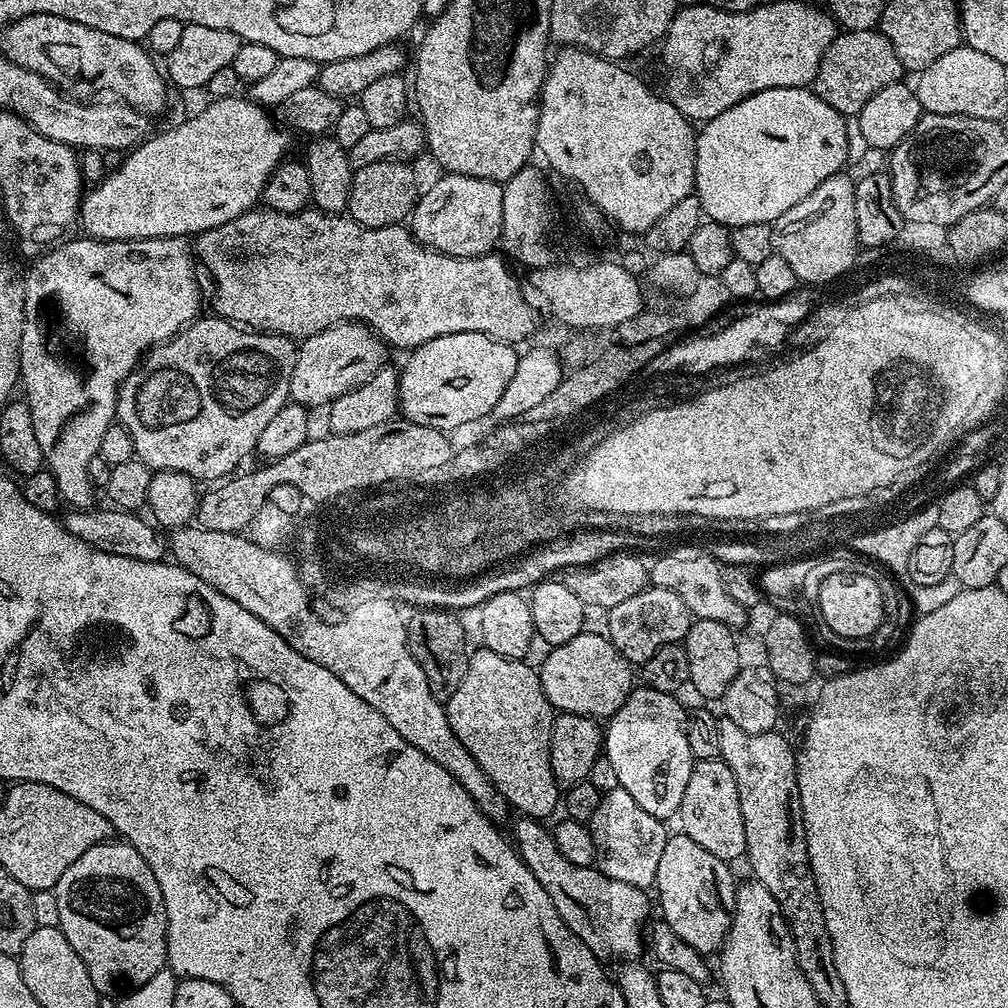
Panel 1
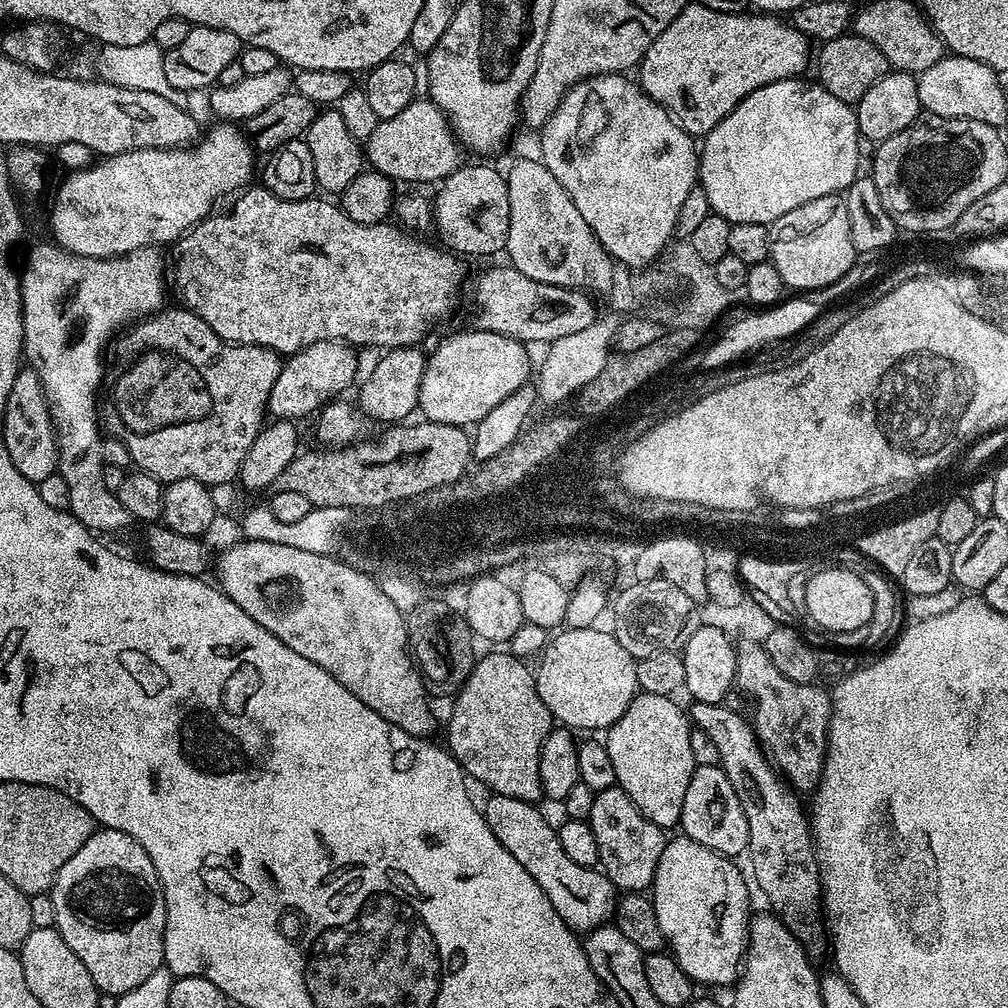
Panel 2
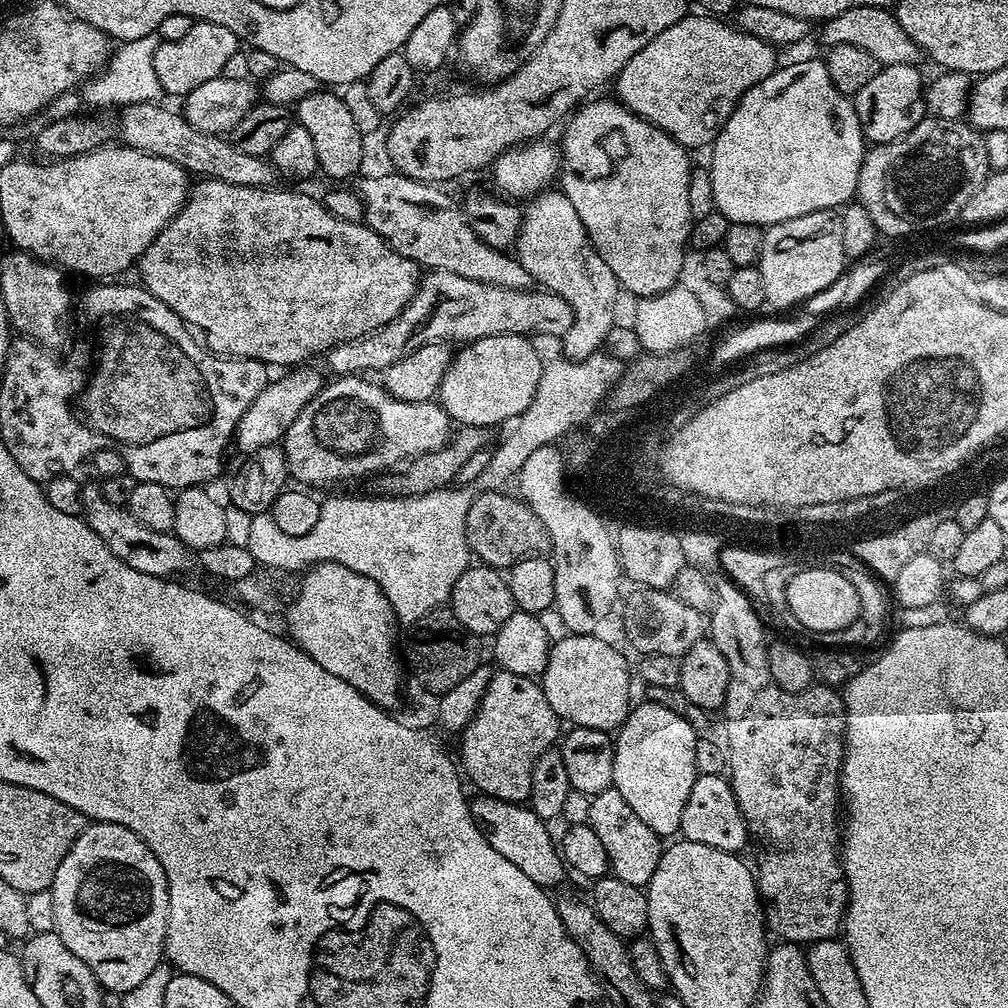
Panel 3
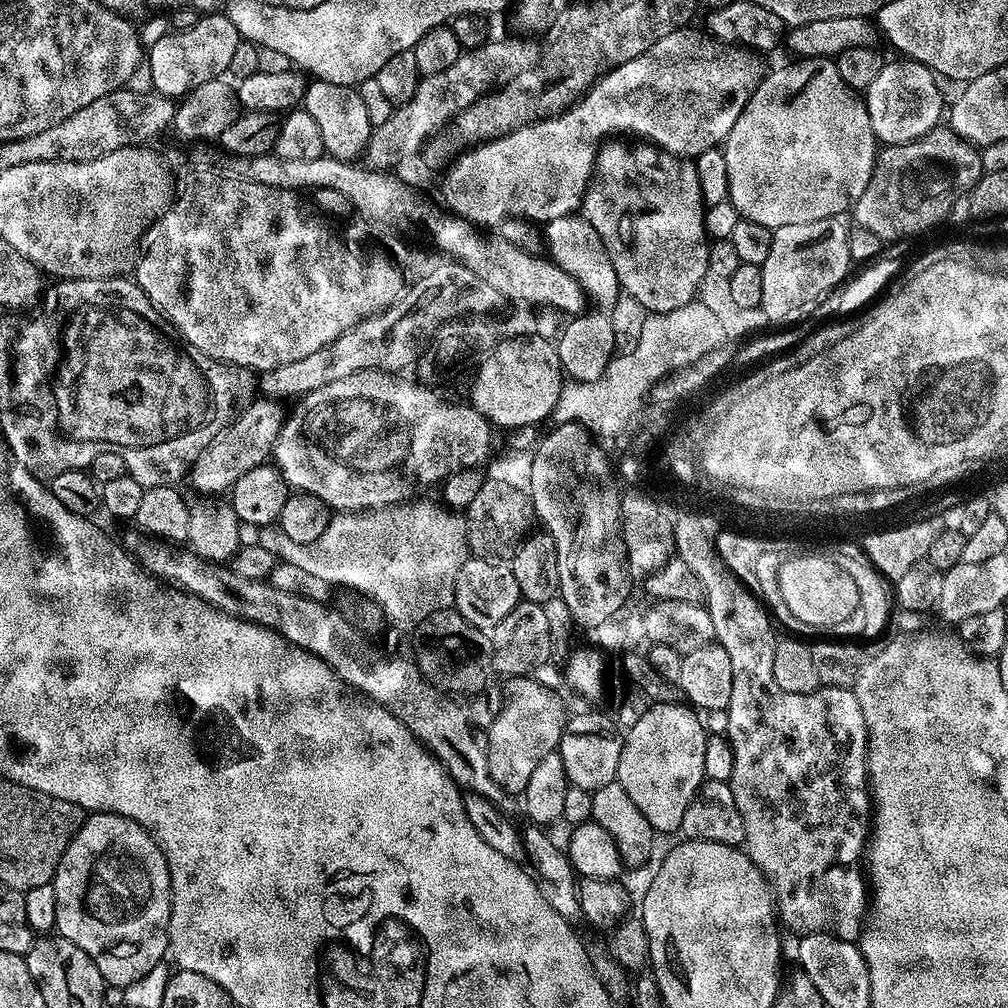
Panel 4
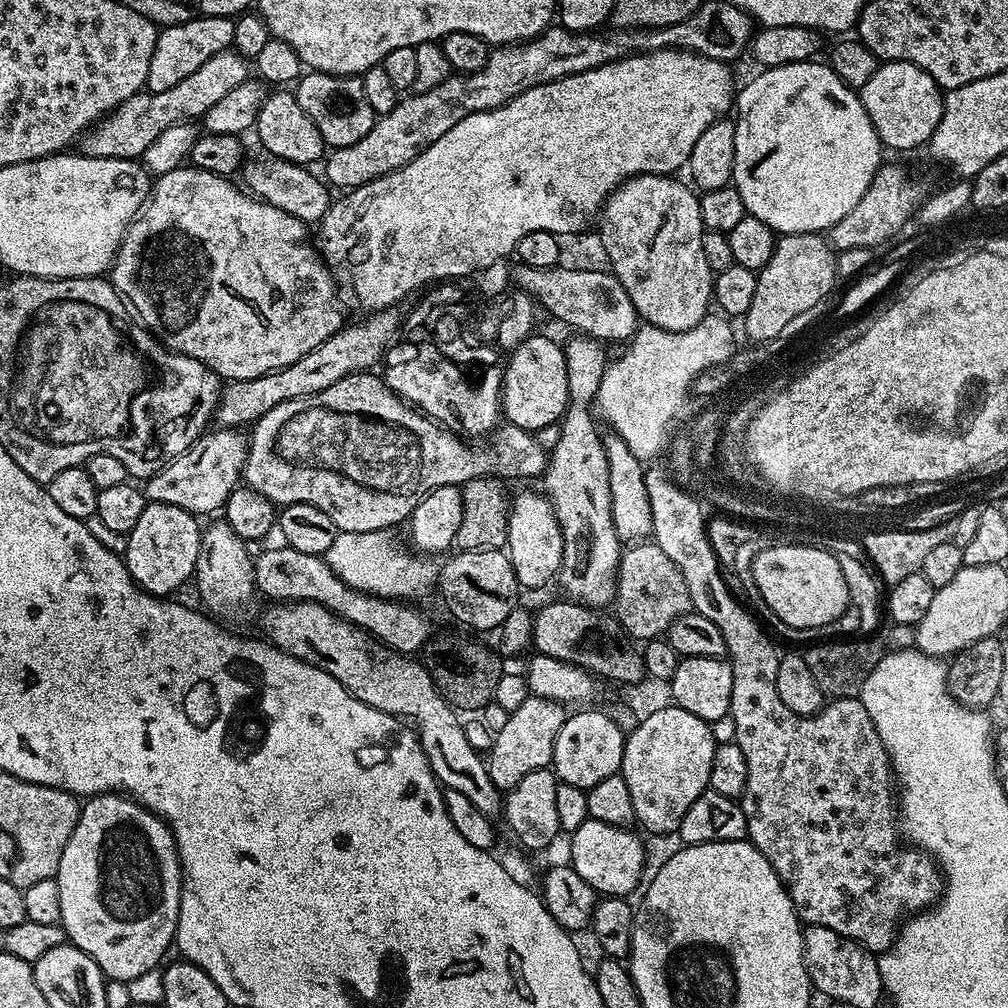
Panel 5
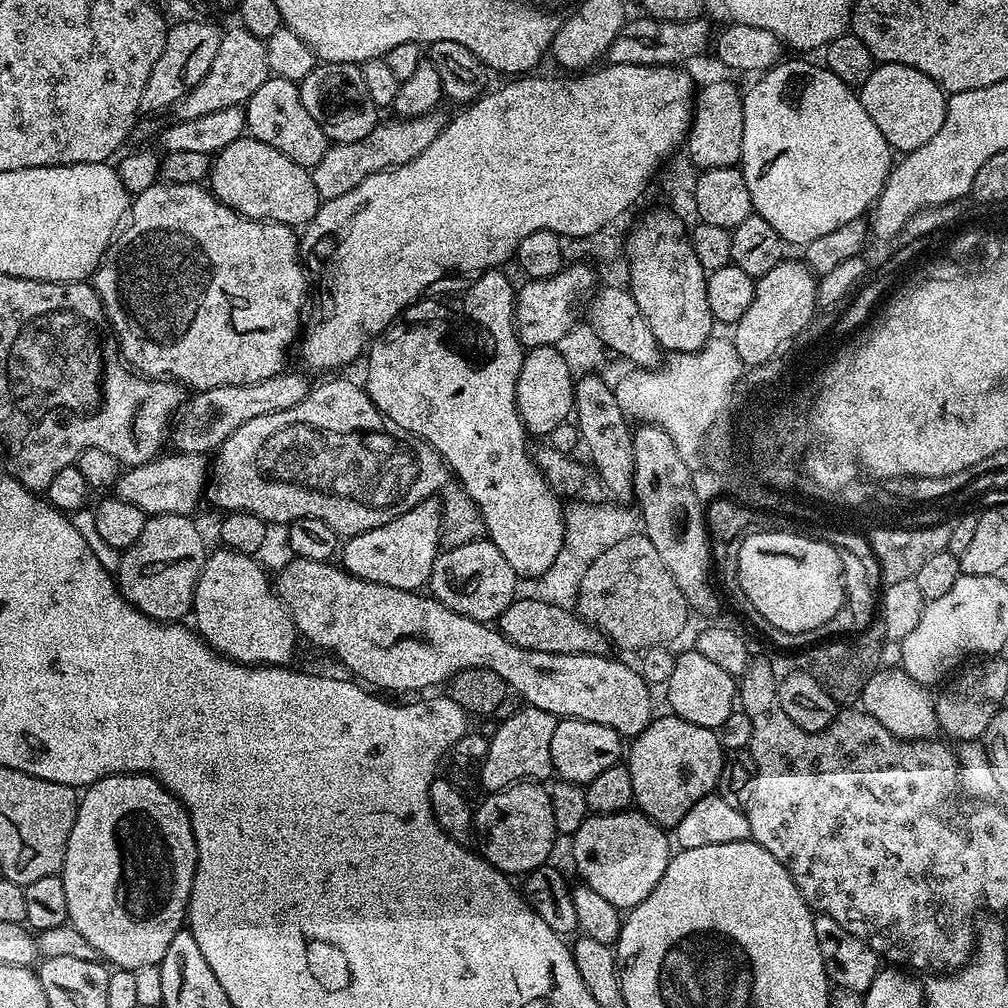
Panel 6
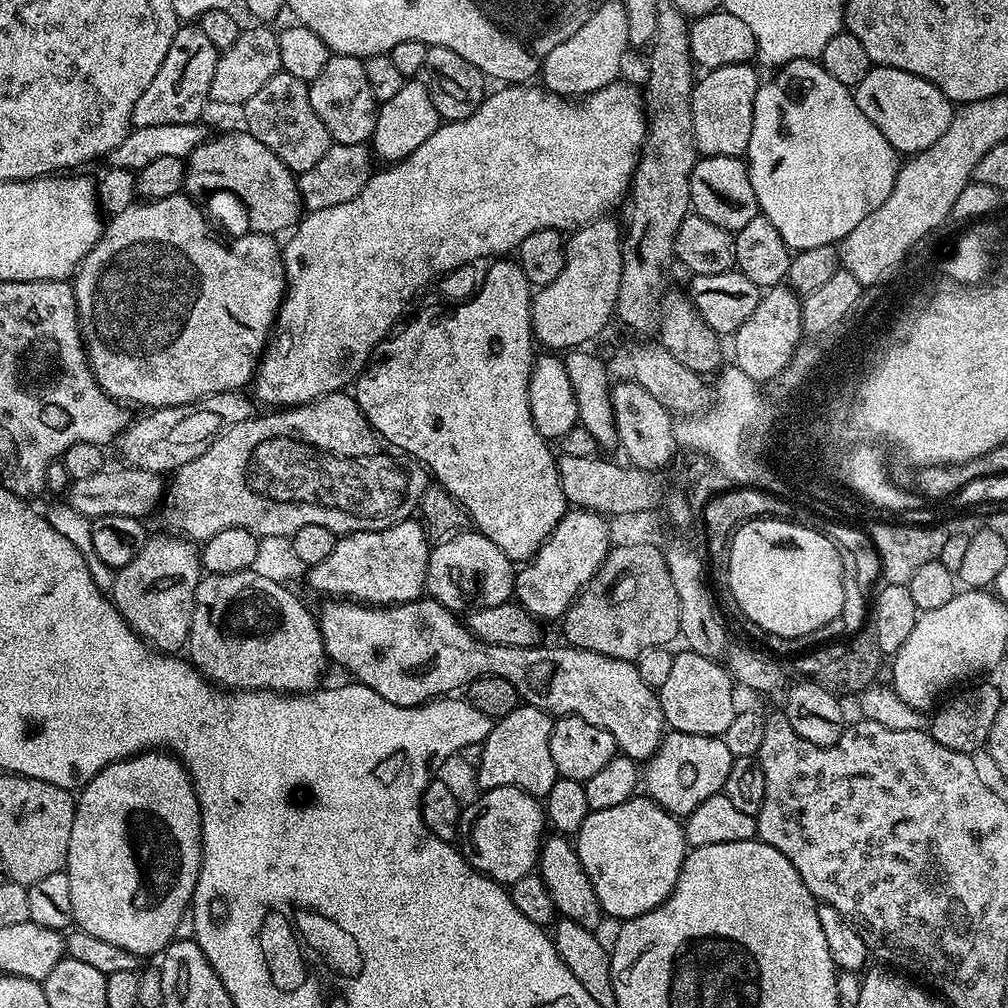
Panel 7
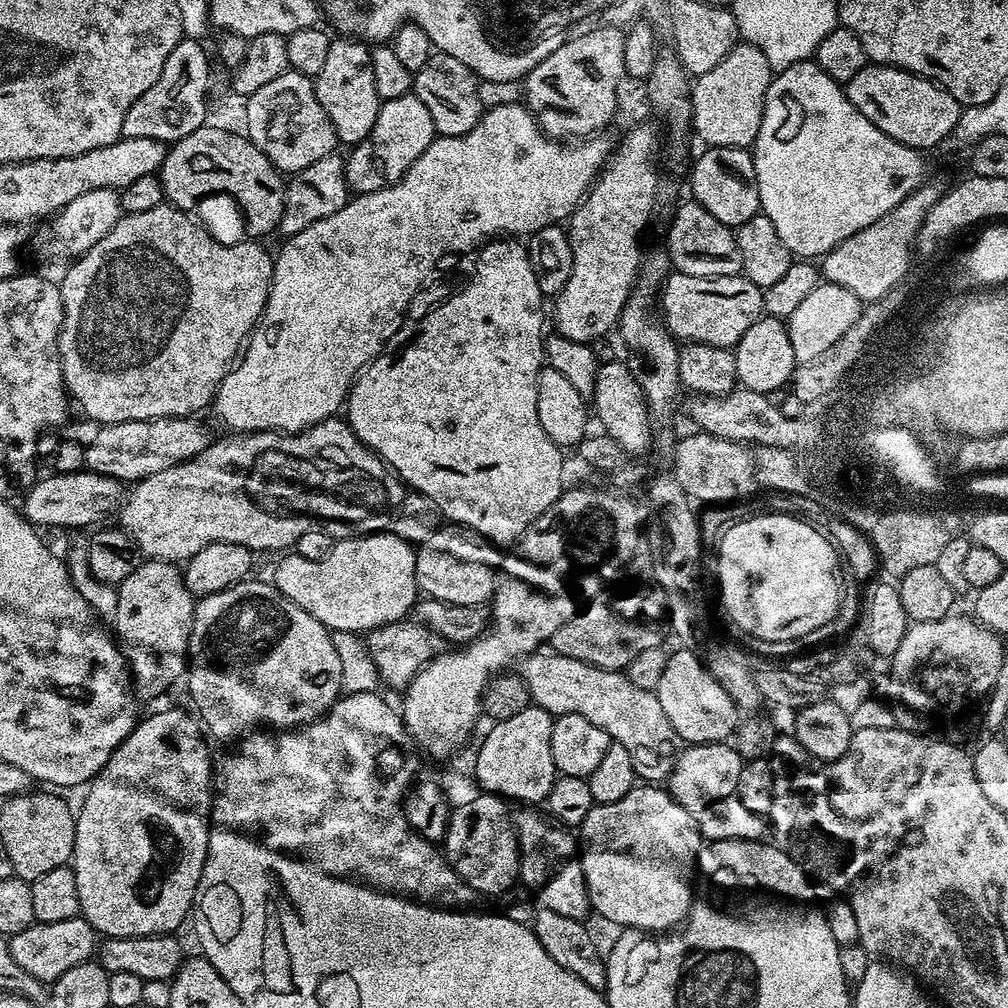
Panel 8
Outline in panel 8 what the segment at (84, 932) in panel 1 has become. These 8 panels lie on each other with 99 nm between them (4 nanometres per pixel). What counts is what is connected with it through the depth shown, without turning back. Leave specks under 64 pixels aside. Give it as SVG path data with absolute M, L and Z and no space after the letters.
M164 708L145 720L143 717L110 754L96 779L87 785L88 793L80 808L78 804L70 867L74 882L78 882L80 916L101 937L138 938L175 933L175 928L189 919L195 905L196 887L208 853L214 760L208 757L209 741L202 735L197 717L188 712Z

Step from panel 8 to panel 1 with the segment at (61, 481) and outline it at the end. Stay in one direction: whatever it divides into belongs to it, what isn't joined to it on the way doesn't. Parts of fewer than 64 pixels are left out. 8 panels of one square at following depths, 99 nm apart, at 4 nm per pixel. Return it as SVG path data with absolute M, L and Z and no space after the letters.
M345 322L342 324L332 324L326 330L318 334L309 336L307 340L299 345L294 362L294 374L290 378L290 390L288 395L291 403L302 404L309 410L315 410L323 406L331 405L342 394L370 382L374 374L385 367L384 351L386 345L367 324L359 322Z

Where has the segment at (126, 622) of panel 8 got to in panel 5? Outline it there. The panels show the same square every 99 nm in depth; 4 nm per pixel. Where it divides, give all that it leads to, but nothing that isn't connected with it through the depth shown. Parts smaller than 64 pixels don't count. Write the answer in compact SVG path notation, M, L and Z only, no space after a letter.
M166 502L145 503L142 515L127 534L128 545L122 559L132 580L151 596L168 598L175 588L191 581L196 575L196 563L200 553L202 524L182 506L170 506Z

